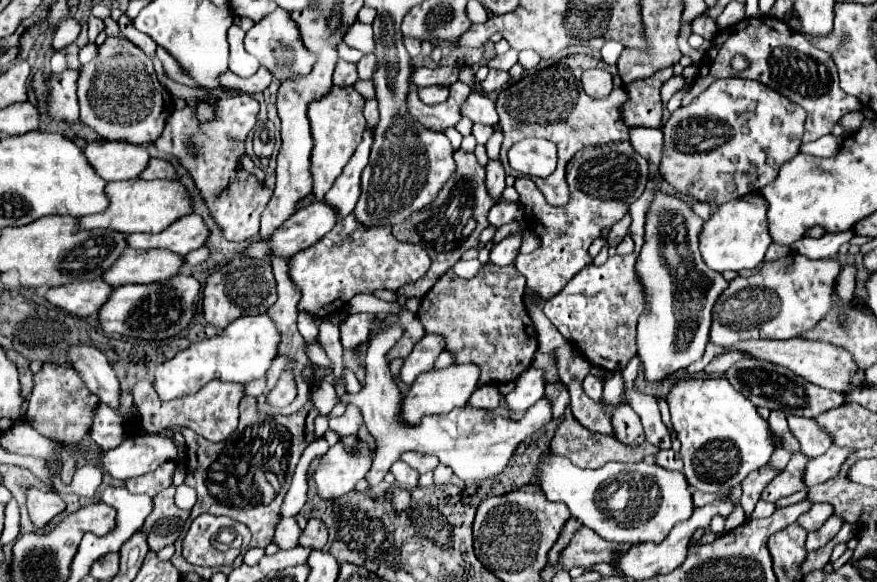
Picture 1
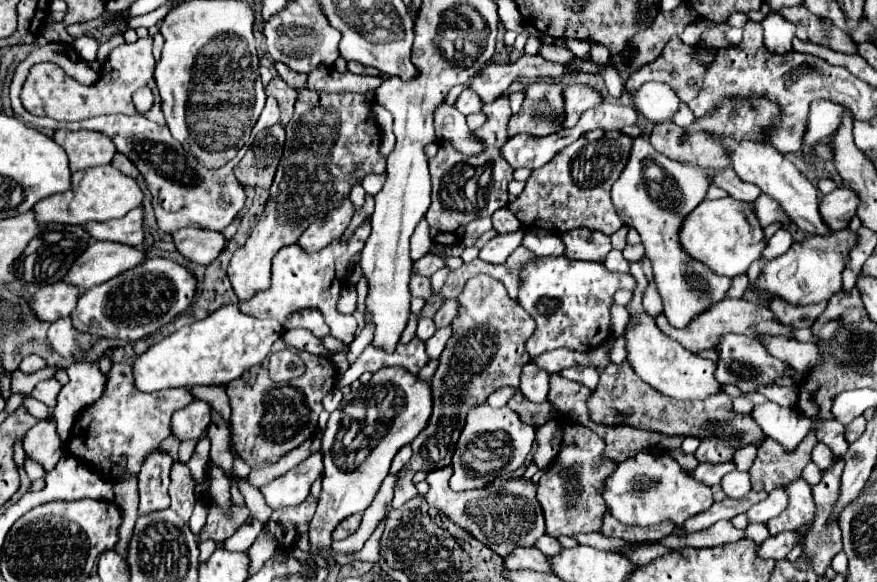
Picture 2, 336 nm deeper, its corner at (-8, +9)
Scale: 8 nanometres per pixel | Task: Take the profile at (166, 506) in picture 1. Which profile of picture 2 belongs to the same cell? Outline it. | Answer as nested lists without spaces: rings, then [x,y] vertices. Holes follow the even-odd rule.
[[[174,462],[172,474],[170,474],[170,498],[172,498],[172,510],[182,518],[188,520],[192,516],[192,508],[196,502],[194,494],[194,480],[190,476],[190,470],[182,462]]]

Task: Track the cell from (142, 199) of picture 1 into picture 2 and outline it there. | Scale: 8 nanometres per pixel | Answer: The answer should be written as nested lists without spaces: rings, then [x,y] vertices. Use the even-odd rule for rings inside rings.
[[[94,166],[94,168],[74,172],[70,190],[48,196],[46,200],[40,200],[32,210],[36,214],[36,220],[44,224],[58,222],[58,224],[82,226],[90,220],[102,222],[110,218],[122,218],[128,210],[140,206],[140,202],[142,202],[142,190],[130,176],[124,176],[120,170],[112,166]]]

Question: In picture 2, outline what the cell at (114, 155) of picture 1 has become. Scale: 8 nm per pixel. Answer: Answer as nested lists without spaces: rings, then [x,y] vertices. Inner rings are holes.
[[[56,130],[52,140],[66,150],[68,166],[72,172],[110,164],[112,156],[116,154],[114,142],[106,138],[102,132]]]

